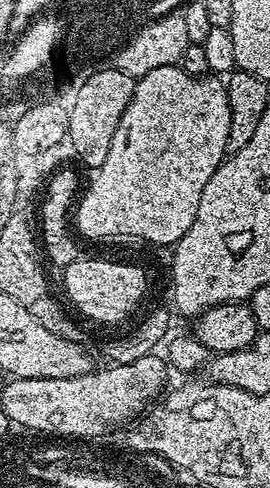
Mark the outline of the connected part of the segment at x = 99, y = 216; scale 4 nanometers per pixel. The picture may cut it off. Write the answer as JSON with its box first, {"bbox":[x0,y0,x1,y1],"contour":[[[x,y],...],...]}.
{"bbox":[75,64,231,247],"contour":[[[180,64],[176,66],[164,66],[147,72],[143,77],[136,79],[137,87],[131,96],[131,104],[123,112],[115,132],[111,136],[111,148],[107,148],[107,160],[96,167],[93,179],[89,187],[84,187],[79,201],[75,206],[75,230],[85,238],[109,238],[112,234],[122,234],[125,238],[142,238],[145,242],[154,242],[157,246],[172,247],[185,235],[187,228],[191,228],[195,220],[195,212],[199,212],[199,196],[203,188],[207,188],[207,180],[221,167],[229,150],[229,133],[231,132],[231,108],[227,100],[225,83],[217,76],[189,75]]]}

